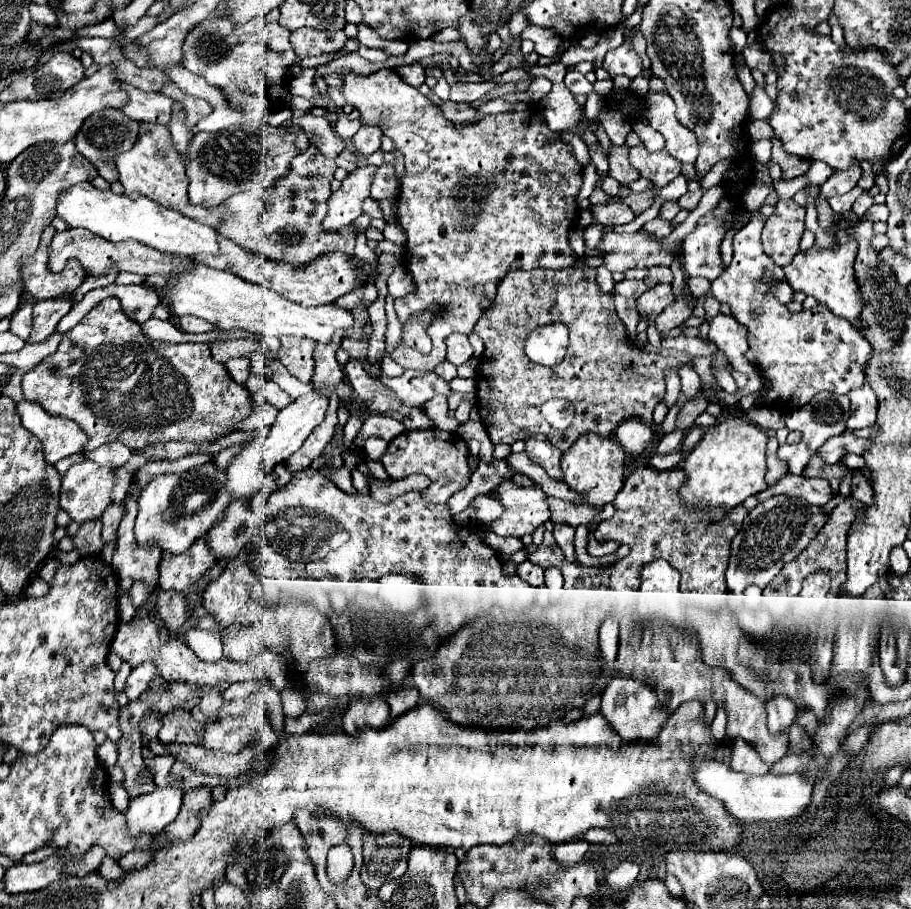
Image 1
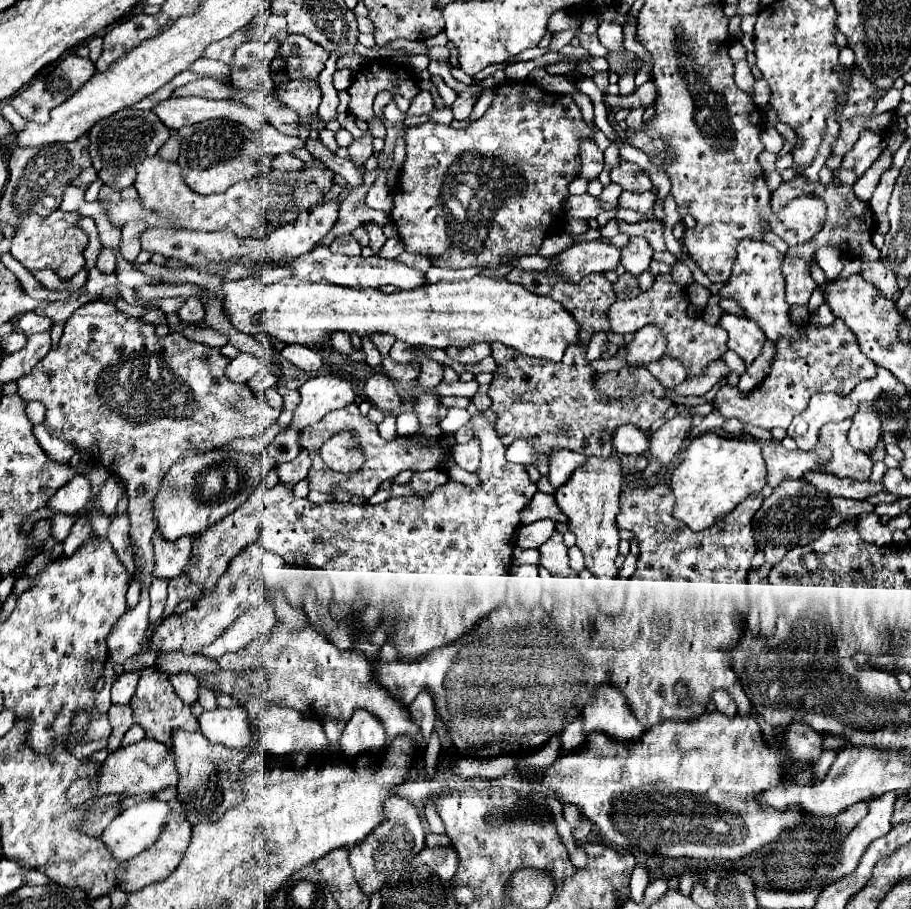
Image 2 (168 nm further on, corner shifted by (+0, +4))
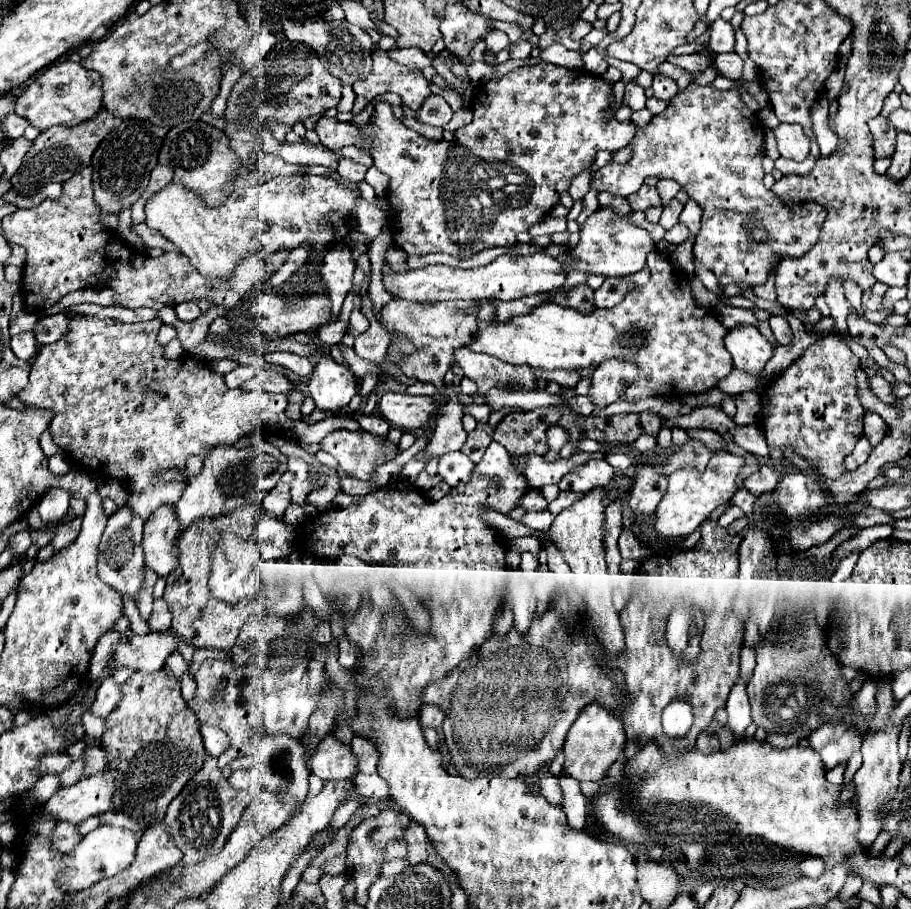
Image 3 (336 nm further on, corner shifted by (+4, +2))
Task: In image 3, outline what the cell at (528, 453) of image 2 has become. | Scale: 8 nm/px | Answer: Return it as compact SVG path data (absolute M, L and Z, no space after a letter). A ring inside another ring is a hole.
M578 451L576 455L568 457L568 459L558 459L556 463L546 463L540 455L536 453L528 453L528 463L526 463L526 481L530 487L544 487L544 485L550 485L550 483L558 483L564 473L570 473L574 471L576 467L584 465L586 461L590 461L592 457L604 457L604 453L582 453Z

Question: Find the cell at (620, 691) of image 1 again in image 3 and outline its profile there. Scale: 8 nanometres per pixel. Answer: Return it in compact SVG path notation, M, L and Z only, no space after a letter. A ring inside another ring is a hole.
M588 705L576 719L576 723L570 727L566 741L564 741L564 767L562 771L578 781L600 781L608 767L624 753L624 745L626 745L626 733L624 733L624 725L622 721L606 711L600 705Z

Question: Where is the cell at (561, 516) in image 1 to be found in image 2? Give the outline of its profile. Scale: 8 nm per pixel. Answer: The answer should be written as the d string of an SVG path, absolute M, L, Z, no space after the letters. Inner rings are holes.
M536 493L528 509L522 513L522 525L530 525L538 519L552 519L556 523L566 523L568 517L560 511L560 507L554 501L554 495L548 493Z

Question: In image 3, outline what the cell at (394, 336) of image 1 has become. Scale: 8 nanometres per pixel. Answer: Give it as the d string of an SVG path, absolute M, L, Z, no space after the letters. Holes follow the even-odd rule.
M418 381L418 383L410 385L410 387L406 389L406 393L408 393L408 395L436 395L436 387L434 387L432 383L422 383L422 381Z

